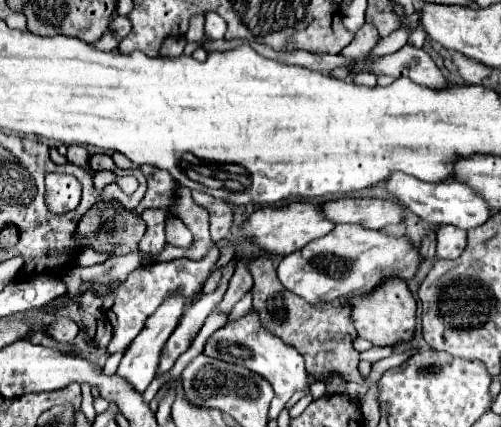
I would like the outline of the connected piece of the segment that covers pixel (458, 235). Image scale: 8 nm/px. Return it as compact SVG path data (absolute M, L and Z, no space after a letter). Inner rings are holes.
M440 227L438 229L438 257L440 259L458 259L466 249L466 231L458 227Z

